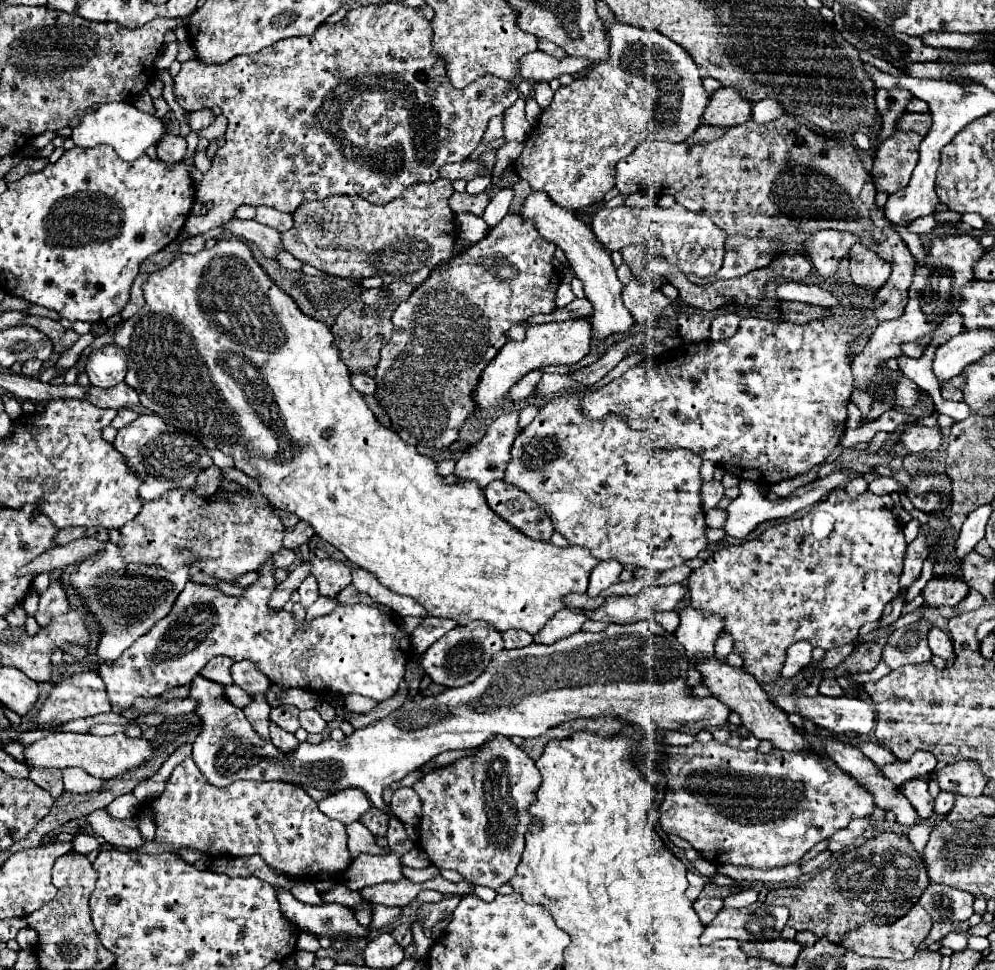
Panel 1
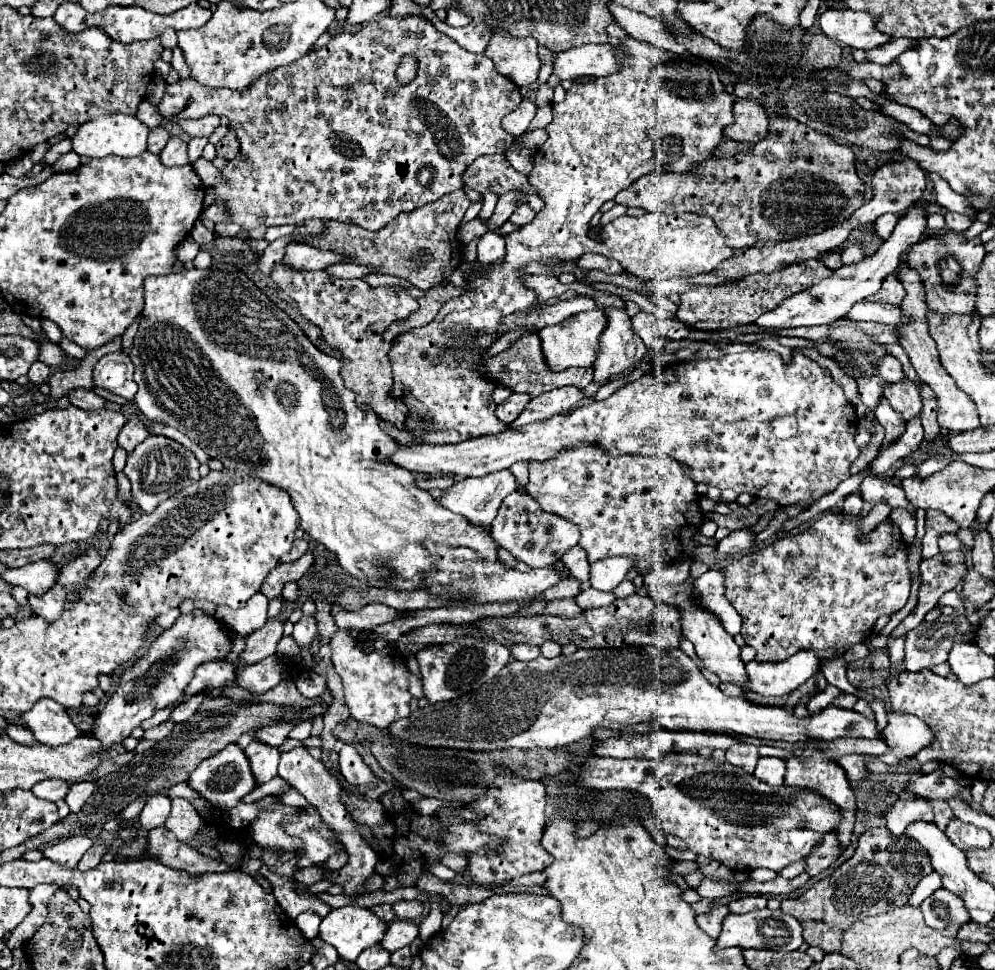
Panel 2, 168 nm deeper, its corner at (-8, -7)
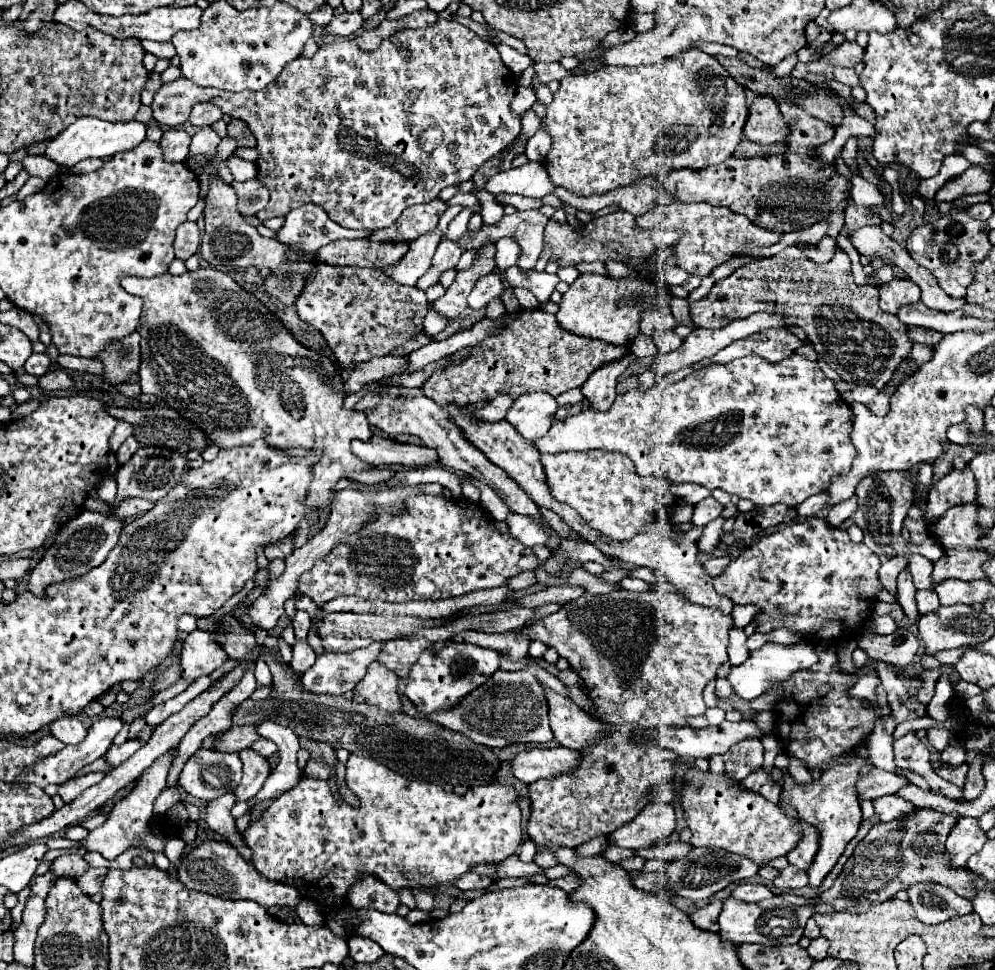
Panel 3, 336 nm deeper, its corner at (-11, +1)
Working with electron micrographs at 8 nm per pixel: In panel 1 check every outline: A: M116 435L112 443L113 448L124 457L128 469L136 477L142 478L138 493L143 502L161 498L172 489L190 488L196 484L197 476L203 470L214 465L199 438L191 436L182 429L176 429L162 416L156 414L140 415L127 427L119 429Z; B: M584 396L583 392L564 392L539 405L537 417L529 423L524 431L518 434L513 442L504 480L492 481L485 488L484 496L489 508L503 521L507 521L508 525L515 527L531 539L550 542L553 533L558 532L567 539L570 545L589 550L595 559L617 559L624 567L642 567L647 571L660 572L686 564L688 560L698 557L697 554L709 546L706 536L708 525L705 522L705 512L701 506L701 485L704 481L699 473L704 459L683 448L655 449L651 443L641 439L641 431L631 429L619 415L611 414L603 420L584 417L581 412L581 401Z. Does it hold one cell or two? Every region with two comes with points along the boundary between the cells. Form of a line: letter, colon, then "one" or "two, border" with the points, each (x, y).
A: one
B: two, border (503, 480), (518, 486), (541, 508), (550, 518), (555, 531)

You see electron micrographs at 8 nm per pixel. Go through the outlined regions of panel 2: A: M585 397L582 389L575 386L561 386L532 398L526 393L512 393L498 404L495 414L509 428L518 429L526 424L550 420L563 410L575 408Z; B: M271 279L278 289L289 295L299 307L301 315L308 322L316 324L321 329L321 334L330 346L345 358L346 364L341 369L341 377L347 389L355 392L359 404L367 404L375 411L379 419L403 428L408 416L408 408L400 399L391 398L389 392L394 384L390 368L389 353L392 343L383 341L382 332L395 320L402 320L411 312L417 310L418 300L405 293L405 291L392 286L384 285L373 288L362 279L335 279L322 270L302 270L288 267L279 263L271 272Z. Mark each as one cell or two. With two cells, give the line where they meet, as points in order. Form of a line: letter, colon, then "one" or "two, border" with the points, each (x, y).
A: two, border (532, 398), (521, 412), (509, 426)
B: one

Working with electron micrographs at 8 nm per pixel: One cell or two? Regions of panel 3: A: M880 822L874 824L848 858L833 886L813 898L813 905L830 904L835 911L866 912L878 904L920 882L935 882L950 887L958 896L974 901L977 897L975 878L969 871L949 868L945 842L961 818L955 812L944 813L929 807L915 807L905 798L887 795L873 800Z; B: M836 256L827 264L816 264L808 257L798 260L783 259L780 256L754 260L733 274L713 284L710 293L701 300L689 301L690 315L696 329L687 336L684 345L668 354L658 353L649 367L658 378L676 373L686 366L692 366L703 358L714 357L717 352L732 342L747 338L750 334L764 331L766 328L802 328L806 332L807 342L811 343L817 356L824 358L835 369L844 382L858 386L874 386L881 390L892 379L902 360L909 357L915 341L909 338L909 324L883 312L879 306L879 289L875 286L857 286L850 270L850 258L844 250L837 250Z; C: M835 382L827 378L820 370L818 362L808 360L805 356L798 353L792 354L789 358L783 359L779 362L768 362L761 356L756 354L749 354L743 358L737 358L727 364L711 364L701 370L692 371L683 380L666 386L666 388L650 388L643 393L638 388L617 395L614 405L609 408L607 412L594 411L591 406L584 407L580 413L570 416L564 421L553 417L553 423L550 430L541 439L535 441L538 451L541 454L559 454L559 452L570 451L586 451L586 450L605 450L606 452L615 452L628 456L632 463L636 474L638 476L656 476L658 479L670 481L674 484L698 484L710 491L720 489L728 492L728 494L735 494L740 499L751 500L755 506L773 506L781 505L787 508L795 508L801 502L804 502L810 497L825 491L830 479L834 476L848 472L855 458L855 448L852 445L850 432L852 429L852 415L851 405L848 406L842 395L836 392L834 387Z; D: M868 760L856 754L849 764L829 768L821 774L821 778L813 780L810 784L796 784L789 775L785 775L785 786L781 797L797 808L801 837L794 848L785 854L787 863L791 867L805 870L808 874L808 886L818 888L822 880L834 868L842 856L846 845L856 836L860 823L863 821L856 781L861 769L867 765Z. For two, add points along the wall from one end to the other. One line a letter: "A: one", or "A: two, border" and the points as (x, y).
A: two, border (915, 809), (898, 818), (879, 823)
B: two, border (697, 327), (723, 327), (733, 320), (760, 311), (778, 313), (785, 327)
C: one
D: two, border (801, 821), (803, 820), (811, 824), (818, 835), (818, 844), (813, 860), (805, 870)

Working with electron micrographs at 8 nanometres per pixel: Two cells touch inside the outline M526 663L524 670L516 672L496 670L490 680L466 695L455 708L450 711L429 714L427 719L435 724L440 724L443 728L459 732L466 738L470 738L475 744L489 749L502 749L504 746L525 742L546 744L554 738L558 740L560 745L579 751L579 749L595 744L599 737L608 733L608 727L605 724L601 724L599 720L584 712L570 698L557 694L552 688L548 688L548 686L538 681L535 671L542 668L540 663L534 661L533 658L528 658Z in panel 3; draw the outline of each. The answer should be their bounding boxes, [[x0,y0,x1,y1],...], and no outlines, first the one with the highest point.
[[427,658,554,749],[541,684,608,751]]

